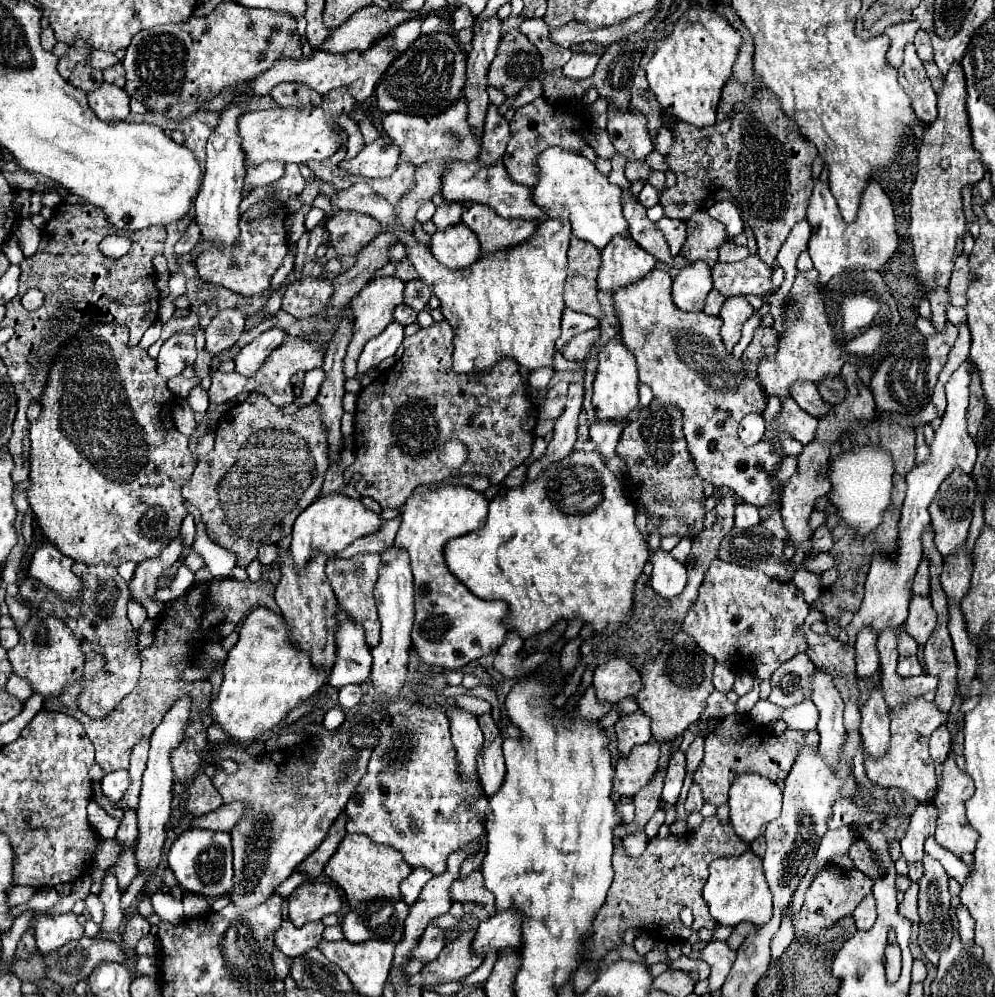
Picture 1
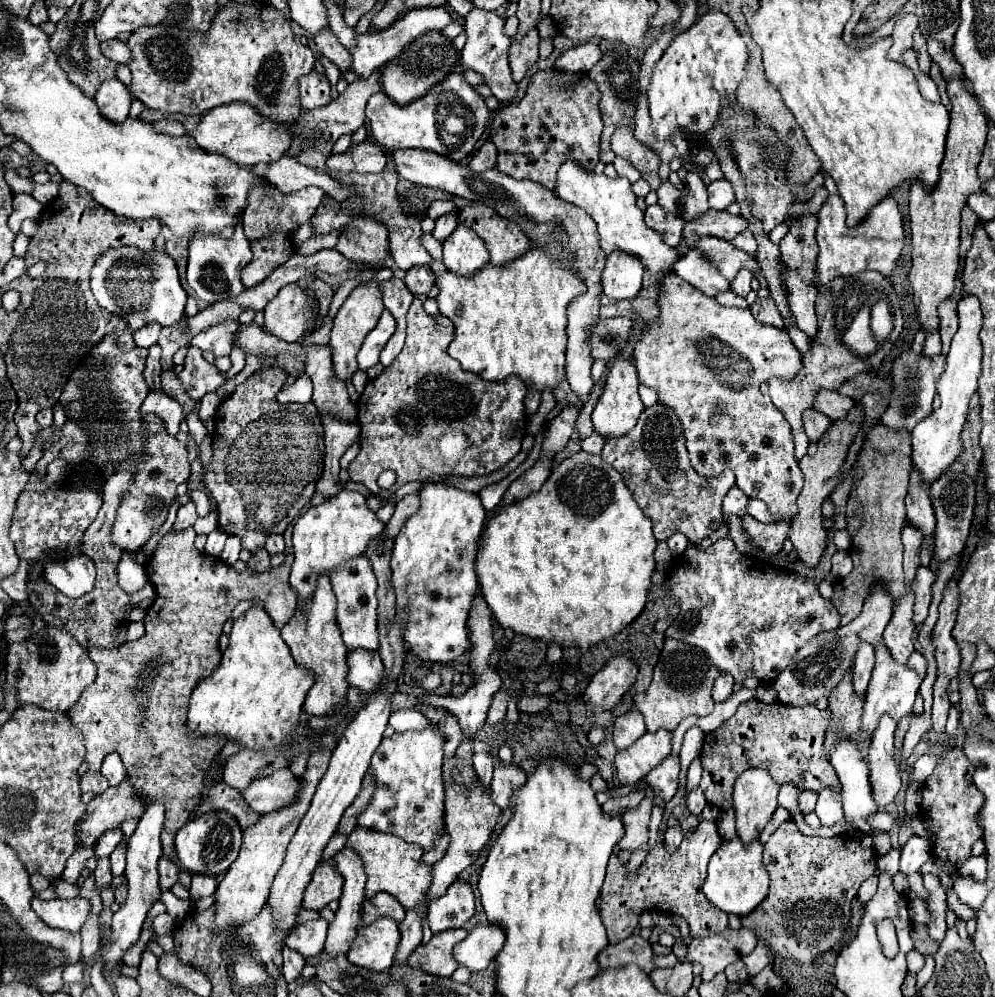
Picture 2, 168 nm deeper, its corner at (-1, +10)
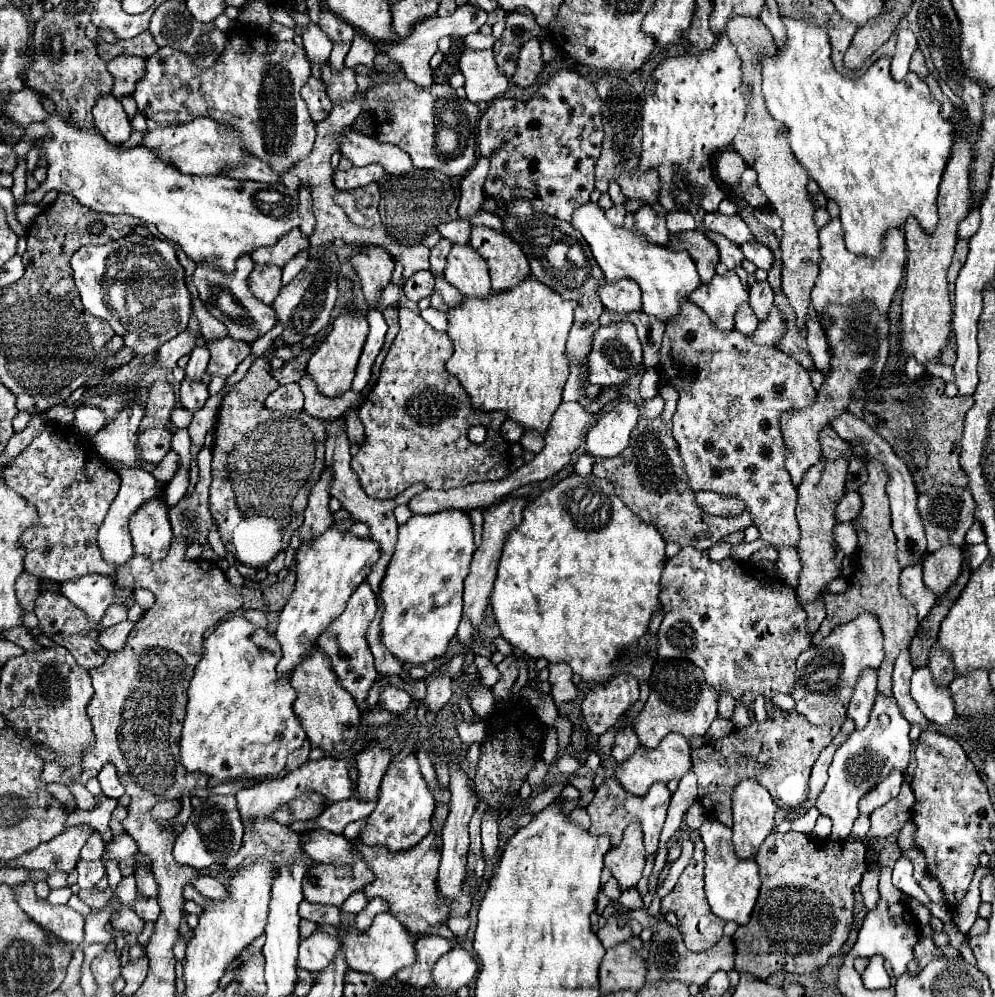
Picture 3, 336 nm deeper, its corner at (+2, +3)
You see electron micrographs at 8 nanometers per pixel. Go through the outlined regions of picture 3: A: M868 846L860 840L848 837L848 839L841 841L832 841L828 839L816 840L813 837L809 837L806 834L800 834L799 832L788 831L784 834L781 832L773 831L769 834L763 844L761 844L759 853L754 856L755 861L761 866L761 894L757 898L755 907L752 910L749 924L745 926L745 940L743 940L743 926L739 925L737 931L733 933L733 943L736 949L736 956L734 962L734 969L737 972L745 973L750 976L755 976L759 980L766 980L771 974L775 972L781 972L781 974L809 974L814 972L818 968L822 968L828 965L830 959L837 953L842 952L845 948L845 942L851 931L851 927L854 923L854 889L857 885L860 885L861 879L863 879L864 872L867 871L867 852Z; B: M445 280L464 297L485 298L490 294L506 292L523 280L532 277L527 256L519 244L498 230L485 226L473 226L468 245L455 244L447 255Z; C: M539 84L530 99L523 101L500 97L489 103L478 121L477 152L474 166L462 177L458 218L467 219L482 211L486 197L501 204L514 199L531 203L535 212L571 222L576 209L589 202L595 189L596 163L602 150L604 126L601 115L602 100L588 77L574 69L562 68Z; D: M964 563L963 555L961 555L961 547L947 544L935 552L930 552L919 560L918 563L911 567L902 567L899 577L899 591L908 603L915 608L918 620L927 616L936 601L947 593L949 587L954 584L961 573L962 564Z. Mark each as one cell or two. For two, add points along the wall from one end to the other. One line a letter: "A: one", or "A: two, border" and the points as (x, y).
A: one
B: two, border (468, 245), (486, 263), (493, 291)
C: two, border (478, 156), (486, 157), (489, 162), (488, 171), (482, 183), (483, 195), (485, 197)
D: two, border (924, 559), (921, 564), (923, 582), (936, 600)

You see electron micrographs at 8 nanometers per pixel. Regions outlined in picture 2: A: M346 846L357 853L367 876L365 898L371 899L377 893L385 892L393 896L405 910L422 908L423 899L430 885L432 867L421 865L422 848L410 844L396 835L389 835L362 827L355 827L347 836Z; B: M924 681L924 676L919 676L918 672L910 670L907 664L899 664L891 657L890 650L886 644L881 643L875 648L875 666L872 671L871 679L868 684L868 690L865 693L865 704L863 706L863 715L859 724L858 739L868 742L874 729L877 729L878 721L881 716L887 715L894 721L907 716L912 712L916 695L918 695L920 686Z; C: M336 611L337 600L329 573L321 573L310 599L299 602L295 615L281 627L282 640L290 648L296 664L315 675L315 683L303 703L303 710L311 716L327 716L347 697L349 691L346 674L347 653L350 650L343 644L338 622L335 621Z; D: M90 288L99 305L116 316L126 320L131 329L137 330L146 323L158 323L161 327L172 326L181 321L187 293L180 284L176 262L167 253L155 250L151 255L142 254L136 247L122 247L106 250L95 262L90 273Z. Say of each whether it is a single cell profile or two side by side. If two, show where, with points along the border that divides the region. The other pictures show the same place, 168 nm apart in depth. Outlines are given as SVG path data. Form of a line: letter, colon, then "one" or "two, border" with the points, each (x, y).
A: one
B: one
C: one
D: one

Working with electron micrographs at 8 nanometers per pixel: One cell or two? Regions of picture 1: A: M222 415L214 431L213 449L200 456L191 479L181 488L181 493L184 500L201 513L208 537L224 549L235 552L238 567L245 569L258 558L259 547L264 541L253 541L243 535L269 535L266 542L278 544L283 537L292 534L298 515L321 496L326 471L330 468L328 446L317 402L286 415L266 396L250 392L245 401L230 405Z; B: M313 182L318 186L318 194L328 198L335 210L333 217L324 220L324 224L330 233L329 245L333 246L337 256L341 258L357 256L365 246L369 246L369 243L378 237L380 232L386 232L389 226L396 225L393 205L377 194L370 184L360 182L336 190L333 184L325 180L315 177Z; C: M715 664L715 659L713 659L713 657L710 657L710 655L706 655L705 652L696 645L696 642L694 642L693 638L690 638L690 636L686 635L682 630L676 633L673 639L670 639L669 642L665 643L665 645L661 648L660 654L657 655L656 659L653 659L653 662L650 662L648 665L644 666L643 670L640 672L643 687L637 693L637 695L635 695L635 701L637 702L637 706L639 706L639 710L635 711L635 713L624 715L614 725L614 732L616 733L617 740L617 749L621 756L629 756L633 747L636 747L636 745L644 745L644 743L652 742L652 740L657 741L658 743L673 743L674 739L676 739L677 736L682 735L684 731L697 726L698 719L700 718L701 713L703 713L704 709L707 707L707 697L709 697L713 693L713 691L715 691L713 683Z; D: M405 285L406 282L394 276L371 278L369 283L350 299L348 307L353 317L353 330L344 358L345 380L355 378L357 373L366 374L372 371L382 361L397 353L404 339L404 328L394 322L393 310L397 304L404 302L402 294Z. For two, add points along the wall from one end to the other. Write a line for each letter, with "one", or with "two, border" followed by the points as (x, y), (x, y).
A: one
B: two, border (335, 211), (347, 210), (372, 216), (380, 224), (382, 231)
C: two, border (639, 710), (649, 718), (652, 739)
D: two, border (393, 322), (380, 333), (373, 336), (362, 347), (356, 361), (358, 372)

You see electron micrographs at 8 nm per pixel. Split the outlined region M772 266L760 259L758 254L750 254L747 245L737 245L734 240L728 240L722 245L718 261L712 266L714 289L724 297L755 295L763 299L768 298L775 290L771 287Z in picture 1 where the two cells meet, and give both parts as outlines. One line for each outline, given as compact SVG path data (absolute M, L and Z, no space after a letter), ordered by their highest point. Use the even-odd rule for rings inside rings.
M728 240L722 245L719 251L718 260L723 263L734 263L744 261L750 251L747 245L737 245L734 240Z
M749 254L744 261L734 263L723 263L718 260L712 266L714 289L726 298L755 295L767 300L768 296L775 291L771 287L771 277L774 274L773 270L772 266L762 261L758 254Z

